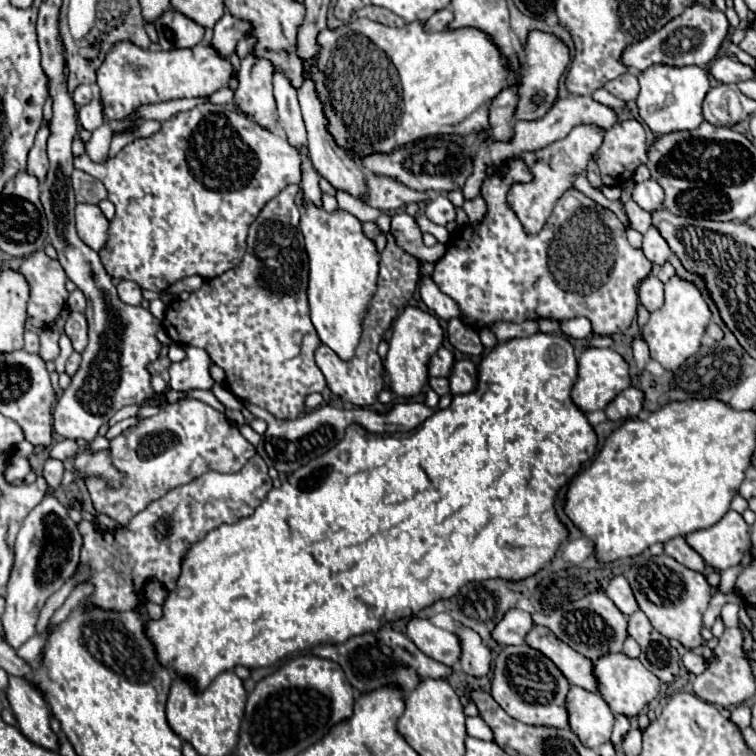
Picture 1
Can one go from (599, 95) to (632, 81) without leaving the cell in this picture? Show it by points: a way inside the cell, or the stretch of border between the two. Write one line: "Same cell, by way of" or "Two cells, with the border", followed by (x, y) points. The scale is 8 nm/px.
Two cells, with the border (604, 87), (606, 90), (608, 90), (608, 92), (612, 93), (614, 96), (626, 102)

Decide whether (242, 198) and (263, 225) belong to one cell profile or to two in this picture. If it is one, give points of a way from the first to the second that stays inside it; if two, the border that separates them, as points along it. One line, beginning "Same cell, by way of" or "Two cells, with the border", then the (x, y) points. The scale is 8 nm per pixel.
Two cells, with the border (242, 259), (246, 253), (246, 238), (248, 237), (250, 224), (256, 220), (260, 210), (285, 188)

